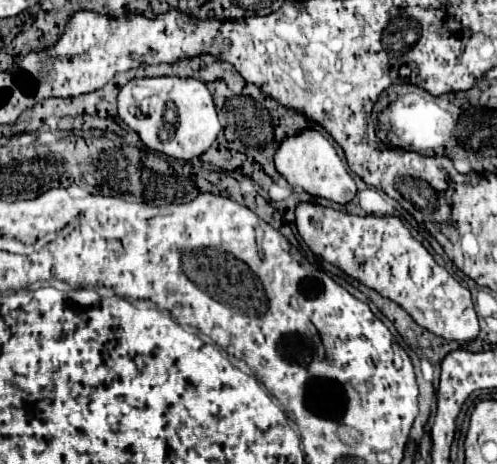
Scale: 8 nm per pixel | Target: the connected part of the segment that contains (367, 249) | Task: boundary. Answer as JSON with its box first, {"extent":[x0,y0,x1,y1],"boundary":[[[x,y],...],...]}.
{"extent":[295,203,479,341],"boundary":[[[299,203],[295,215],[299,235],[317,257],[403,307],[417,325],[433,335],[447,341],[477,339],[479,321],[471,293],[435,263],[429,251],[411,237],[397,217],[349,215],[313,203]]]}

